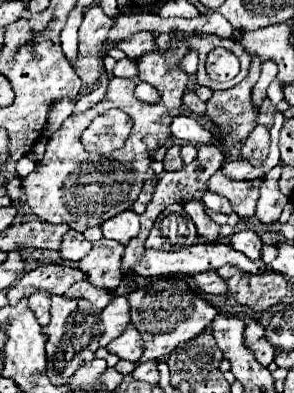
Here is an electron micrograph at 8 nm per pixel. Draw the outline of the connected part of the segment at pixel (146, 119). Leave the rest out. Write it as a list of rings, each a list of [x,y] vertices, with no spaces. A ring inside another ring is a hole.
[[[160,34],[158,50],[146,52],[136,60],[138,76],[134,80],[112,78],[102,102],[82,114],[66,118],[62,128],[50,136],[42,164],[38,164],[32,174],[22,178],[26,202],[40,220],[50,224],[68,224],[76,232],[86,232],[88,228],[100,226],[106,220],[114,218],[118,212],[132,208],[142,188],[142,174],[148,170],[150,160],[154,160],[156,148],[164,146],[172,138],[170,124],[184,112],[182,94],[188,86],[188,74],[180,68],[180,62],[188,54],[188,50],[190,48],[186,36]],[[140,82],[148,82],[158,90],[160,100],[156,104],[148,104],[136,98],[134,88]],[[108,108],[120,108],[132,118],[132,134],[122,150],[114,150],[108,156],[92,154],[82,146],[80,136],[94,120],[94,116],[106,112]]]

